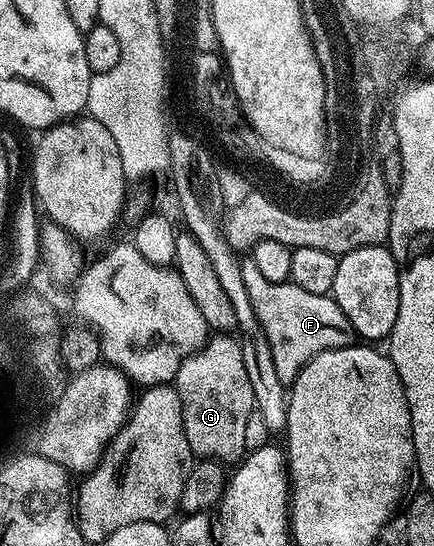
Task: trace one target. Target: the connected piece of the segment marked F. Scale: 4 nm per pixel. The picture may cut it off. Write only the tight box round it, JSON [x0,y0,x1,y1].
[240,256,355,384]

